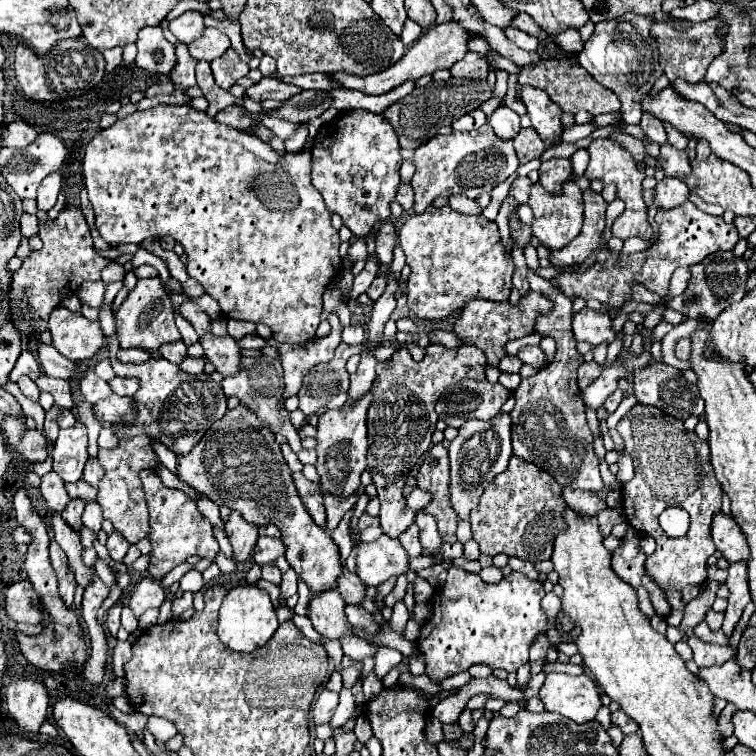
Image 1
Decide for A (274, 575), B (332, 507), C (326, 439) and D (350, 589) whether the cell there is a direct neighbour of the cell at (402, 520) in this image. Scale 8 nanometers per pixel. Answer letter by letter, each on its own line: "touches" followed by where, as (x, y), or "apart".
A: apart
B: apart
C: touches (366, 430)
D: apart

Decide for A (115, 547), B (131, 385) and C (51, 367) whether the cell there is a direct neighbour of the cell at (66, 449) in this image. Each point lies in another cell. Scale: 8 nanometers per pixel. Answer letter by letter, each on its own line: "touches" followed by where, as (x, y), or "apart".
A: apart
B: apart
C: apart

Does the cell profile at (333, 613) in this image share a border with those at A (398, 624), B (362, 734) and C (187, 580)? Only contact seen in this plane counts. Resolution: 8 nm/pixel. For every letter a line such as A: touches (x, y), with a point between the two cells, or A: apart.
A: apart
B: apart
C: apart

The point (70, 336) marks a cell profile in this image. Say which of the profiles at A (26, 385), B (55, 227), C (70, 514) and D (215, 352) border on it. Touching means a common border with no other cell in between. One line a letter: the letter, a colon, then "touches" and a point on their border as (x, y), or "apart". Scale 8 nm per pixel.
A: apart
B: touches (50, 314)
C: apart
D: apart

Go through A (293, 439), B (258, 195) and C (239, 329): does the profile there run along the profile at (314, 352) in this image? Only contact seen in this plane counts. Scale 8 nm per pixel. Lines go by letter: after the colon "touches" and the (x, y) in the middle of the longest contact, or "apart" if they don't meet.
A: touches (282, 377)
B: touches (297, 343)
C: apart

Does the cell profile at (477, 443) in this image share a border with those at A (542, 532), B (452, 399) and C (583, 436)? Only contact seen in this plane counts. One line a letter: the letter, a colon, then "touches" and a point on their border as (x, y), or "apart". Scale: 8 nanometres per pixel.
A: touches (489, 484)
B: touches (479, 419)
C: touches (511, 433)

